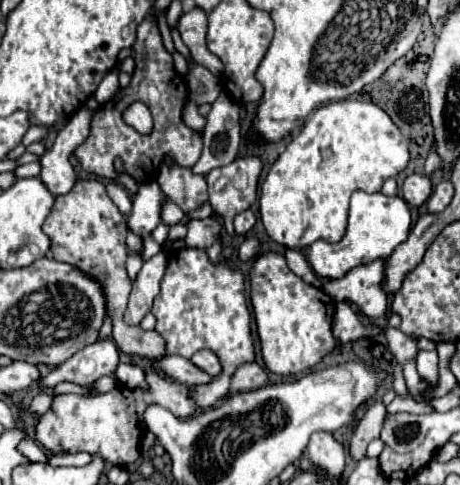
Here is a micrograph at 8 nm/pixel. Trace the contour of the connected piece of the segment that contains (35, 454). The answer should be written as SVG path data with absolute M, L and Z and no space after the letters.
M24 437L24 439L18 443L18 451L20 451L26 459L30 459L30 461L46 461L44 451L42 451L32 439L28 439L28 437Z

